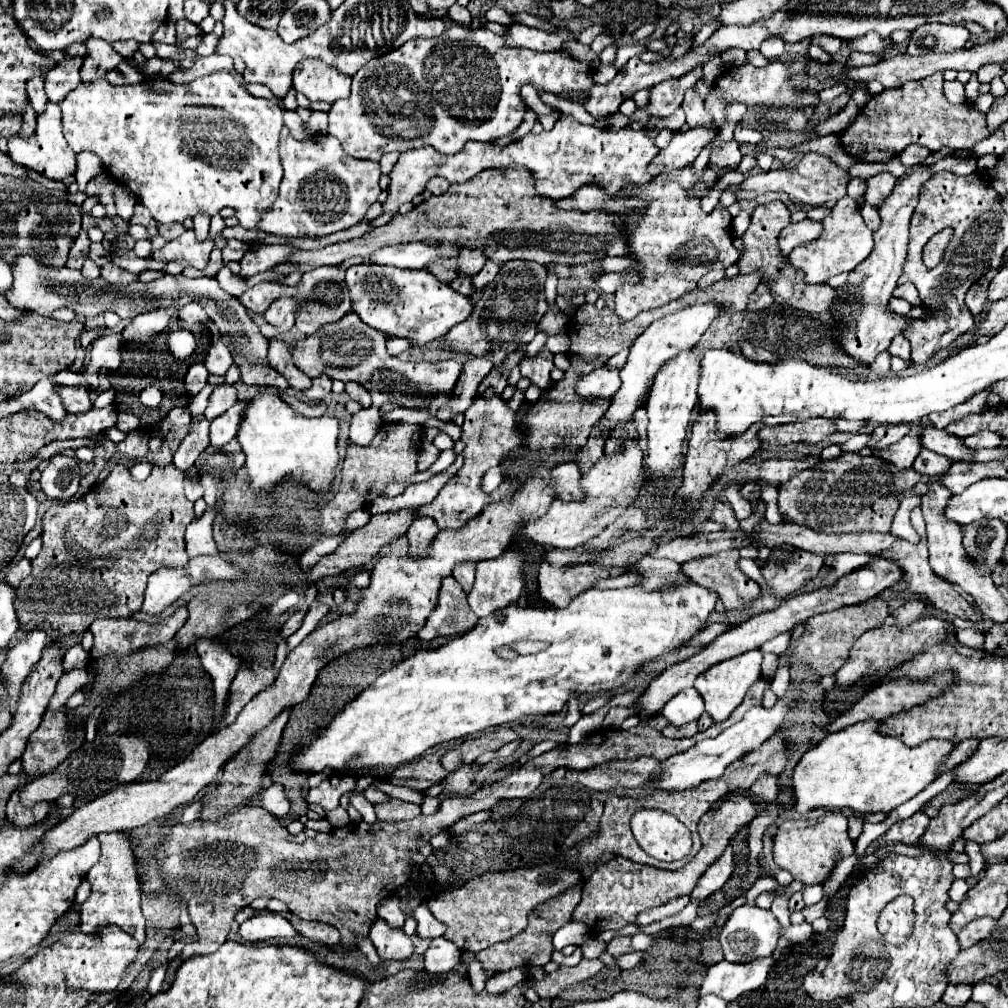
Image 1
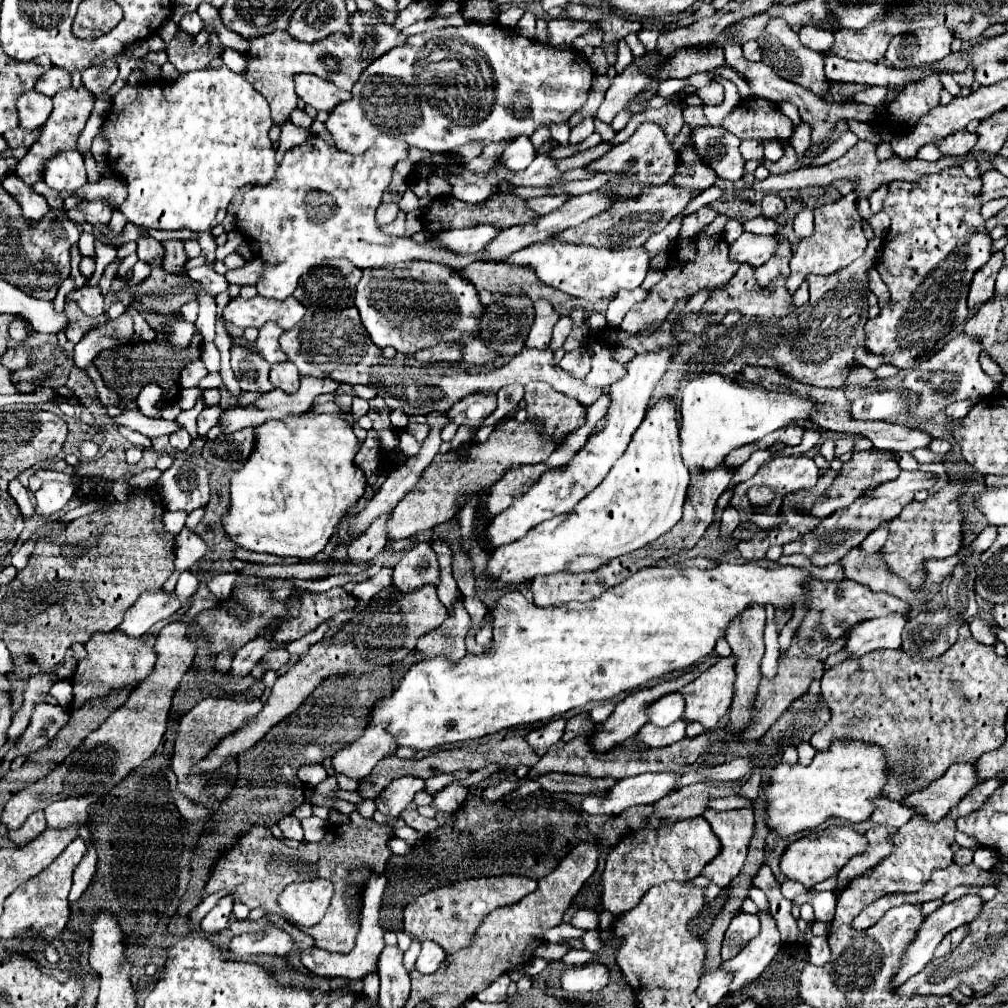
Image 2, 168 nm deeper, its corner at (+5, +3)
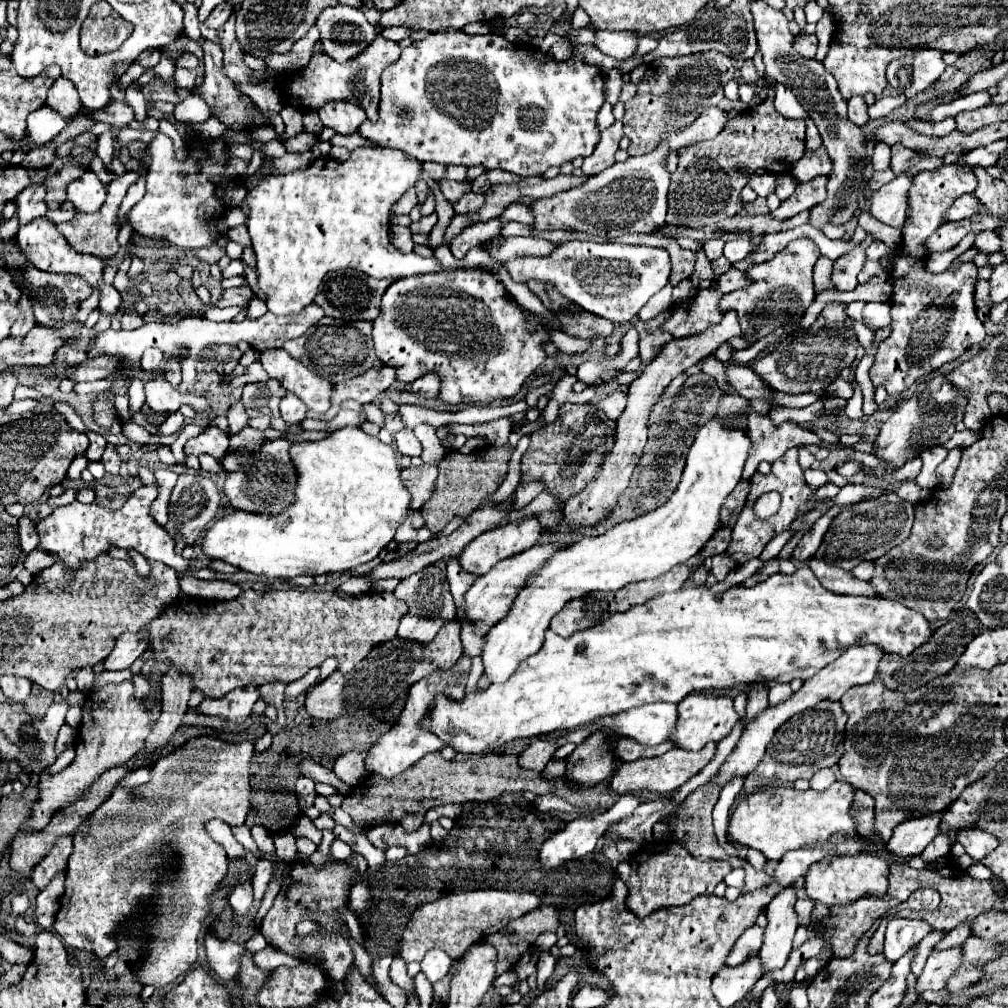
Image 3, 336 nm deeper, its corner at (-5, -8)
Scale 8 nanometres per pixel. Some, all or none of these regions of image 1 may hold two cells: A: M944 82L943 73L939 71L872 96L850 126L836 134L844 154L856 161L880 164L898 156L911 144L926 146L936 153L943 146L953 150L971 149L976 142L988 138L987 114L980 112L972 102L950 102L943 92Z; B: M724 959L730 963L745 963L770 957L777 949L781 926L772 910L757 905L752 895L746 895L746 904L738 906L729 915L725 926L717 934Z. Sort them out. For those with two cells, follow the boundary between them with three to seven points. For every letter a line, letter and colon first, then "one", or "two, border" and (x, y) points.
A: one
B: one

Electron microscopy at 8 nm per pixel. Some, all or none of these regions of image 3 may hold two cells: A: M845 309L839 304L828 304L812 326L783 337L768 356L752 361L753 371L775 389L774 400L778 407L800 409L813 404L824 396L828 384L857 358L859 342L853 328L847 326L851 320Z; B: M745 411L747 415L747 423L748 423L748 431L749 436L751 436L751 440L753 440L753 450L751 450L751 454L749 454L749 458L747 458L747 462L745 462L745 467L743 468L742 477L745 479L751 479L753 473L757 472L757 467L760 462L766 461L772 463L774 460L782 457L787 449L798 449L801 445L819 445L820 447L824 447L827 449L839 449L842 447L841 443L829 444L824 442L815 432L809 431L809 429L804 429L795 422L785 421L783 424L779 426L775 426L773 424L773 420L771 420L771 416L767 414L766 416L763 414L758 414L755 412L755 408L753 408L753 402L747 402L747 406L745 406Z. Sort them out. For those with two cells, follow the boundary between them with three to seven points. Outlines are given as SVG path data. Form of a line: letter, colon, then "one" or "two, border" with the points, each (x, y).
A: two, border (776, 391), (787, 394), (811, 392), (818, 397)
B: one

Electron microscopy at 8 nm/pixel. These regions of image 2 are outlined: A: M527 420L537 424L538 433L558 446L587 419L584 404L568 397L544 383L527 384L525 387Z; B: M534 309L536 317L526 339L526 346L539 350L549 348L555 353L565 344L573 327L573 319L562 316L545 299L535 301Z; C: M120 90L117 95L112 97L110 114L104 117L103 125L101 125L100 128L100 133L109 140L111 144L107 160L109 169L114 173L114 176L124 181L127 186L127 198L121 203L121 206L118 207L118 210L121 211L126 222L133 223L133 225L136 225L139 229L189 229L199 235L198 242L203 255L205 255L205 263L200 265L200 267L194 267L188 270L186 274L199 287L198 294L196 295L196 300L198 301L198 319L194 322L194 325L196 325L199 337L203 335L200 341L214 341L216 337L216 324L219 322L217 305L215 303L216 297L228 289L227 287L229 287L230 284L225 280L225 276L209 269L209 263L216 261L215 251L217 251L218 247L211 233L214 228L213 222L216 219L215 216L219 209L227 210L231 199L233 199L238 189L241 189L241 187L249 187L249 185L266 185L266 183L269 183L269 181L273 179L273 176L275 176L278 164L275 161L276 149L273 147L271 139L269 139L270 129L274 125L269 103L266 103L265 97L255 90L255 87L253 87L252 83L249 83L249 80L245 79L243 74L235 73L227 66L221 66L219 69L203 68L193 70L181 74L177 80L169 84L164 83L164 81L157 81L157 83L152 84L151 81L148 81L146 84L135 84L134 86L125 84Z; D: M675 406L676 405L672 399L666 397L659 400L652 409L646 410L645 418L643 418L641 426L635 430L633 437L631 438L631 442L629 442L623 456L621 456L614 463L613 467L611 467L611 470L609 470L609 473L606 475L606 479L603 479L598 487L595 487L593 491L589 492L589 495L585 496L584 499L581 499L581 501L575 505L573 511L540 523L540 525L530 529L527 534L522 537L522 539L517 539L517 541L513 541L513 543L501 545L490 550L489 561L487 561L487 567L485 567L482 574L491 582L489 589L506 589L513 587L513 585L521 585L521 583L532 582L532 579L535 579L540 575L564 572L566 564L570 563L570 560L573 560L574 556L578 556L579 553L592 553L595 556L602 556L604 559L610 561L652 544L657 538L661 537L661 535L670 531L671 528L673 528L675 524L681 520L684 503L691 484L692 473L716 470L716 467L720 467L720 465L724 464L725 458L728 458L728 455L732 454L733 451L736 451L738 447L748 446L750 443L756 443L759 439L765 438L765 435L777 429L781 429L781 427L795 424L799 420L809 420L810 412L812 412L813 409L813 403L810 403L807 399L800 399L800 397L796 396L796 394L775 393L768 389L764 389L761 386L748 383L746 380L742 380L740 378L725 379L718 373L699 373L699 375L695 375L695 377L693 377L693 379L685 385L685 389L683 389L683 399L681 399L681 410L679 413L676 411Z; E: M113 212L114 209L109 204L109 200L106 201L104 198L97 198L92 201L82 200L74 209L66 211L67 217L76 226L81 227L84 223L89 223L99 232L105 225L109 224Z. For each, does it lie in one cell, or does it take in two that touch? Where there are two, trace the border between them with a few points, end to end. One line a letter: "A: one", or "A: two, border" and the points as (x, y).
A: one
B: two, border (561, 315), (553, 326), (549, 347)
C: one
D: two, border (679, 413), (679, 452), (681, 462), (690, 474)
E: one

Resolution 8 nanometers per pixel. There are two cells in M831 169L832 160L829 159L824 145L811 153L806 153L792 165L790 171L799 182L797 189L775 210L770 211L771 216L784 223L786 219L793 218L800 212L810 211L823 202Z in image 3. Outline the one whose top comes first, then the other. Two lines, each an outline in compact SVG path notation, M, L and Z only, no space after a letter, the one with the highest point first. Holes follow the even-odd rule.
M822 145L795 162L790 173L795 176L797 182L804 183L820 175L829 175L831 169L832 160L829 159L827 150Z
M820 175L808 182L799 183L793 195L770 211L771 216L784 223L786 219L793 218L800 212L810 211L825 199L827 184L828 175Z

